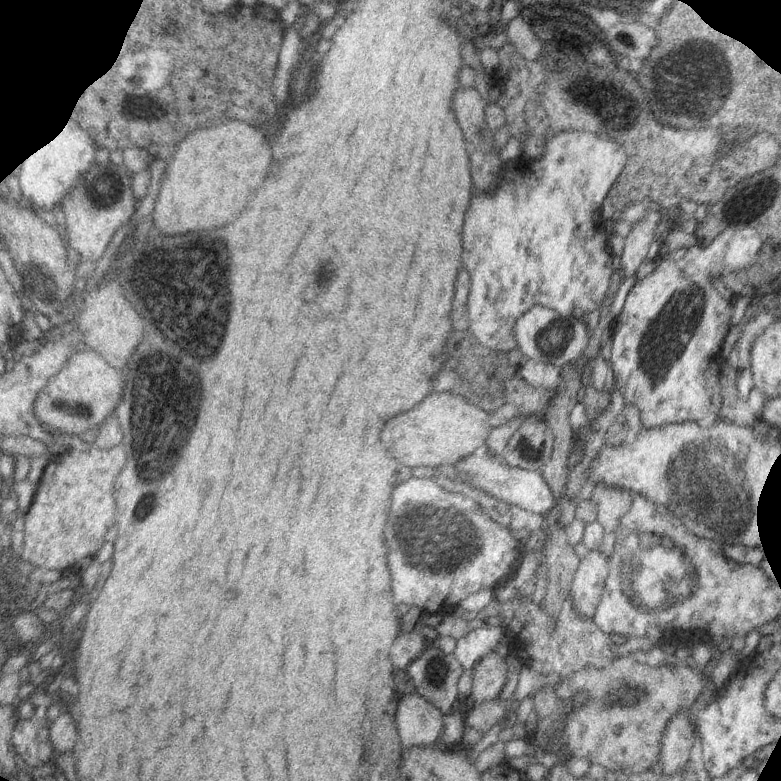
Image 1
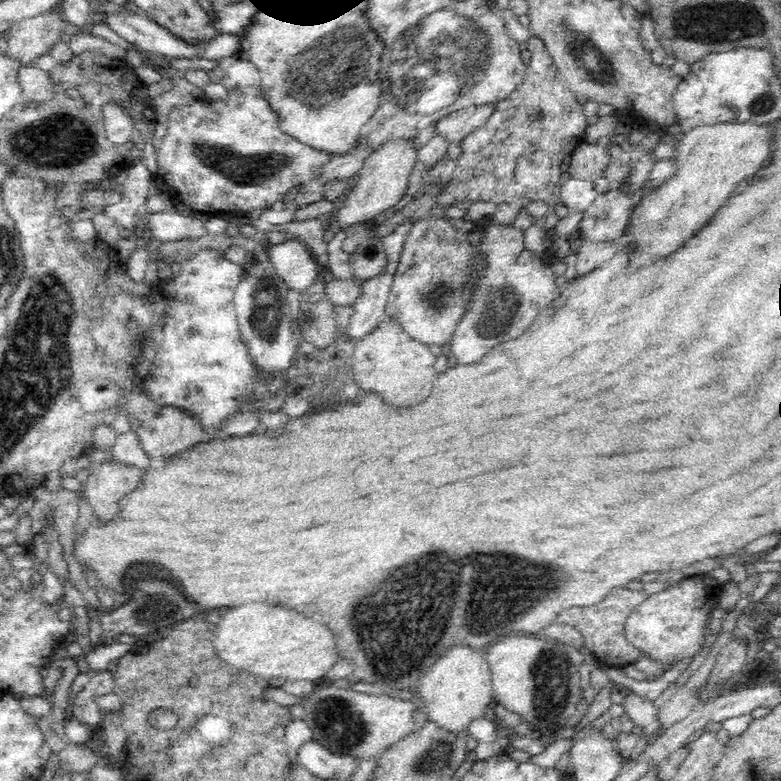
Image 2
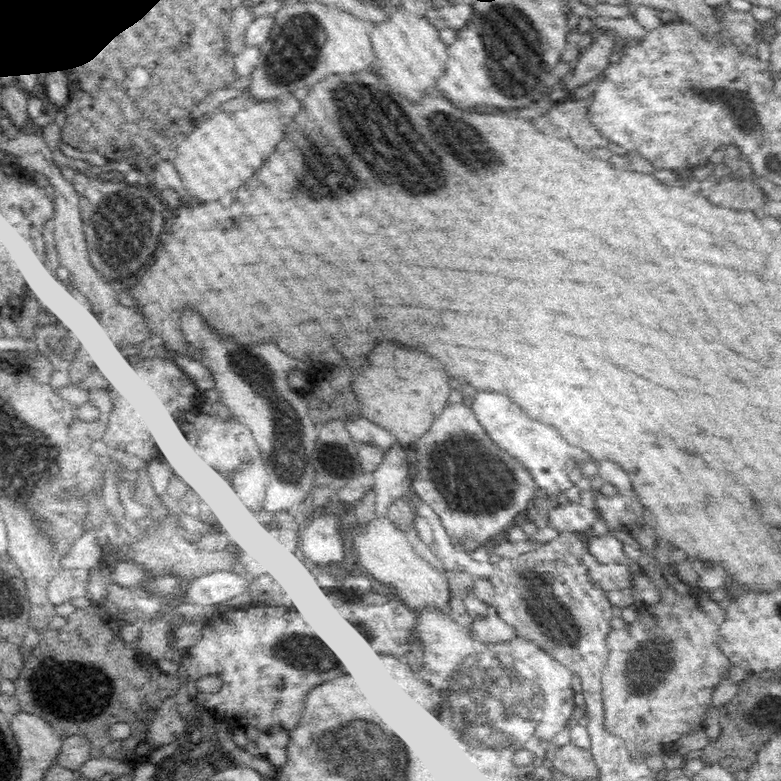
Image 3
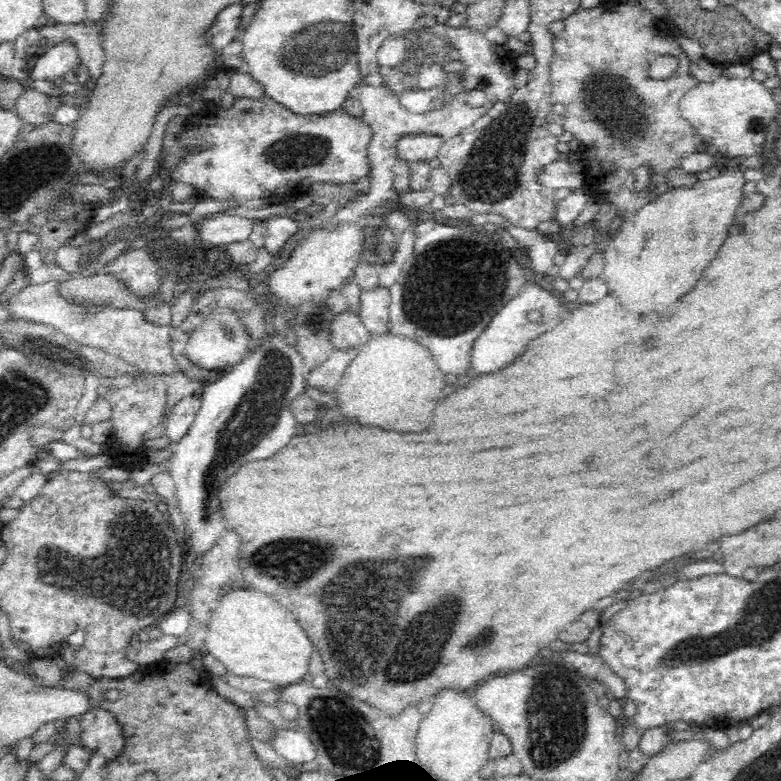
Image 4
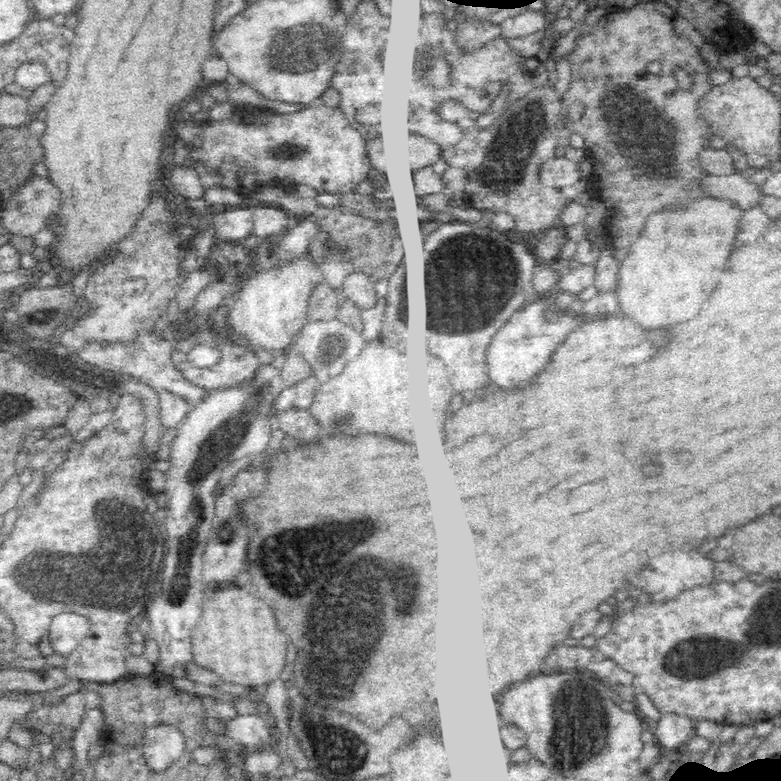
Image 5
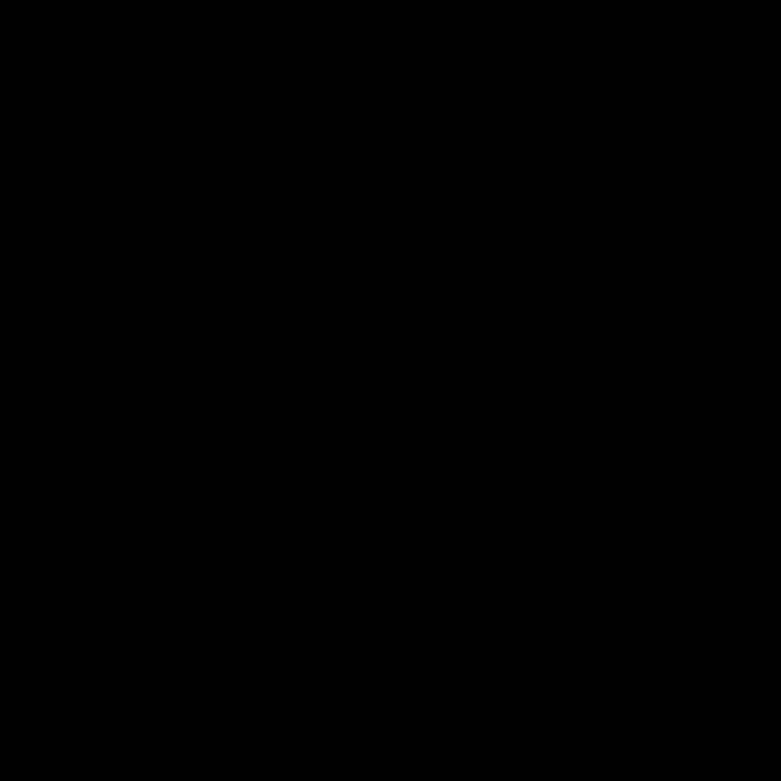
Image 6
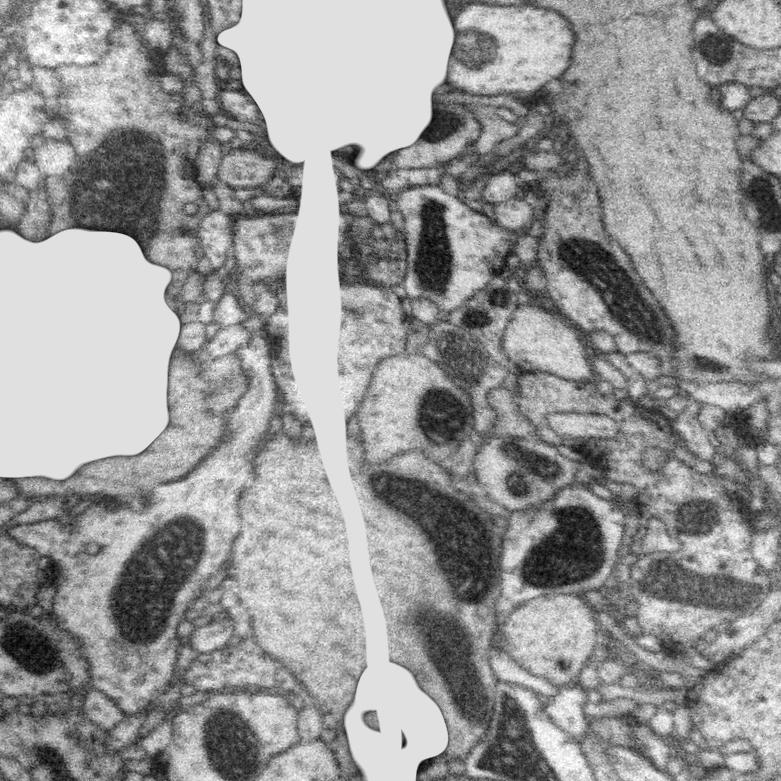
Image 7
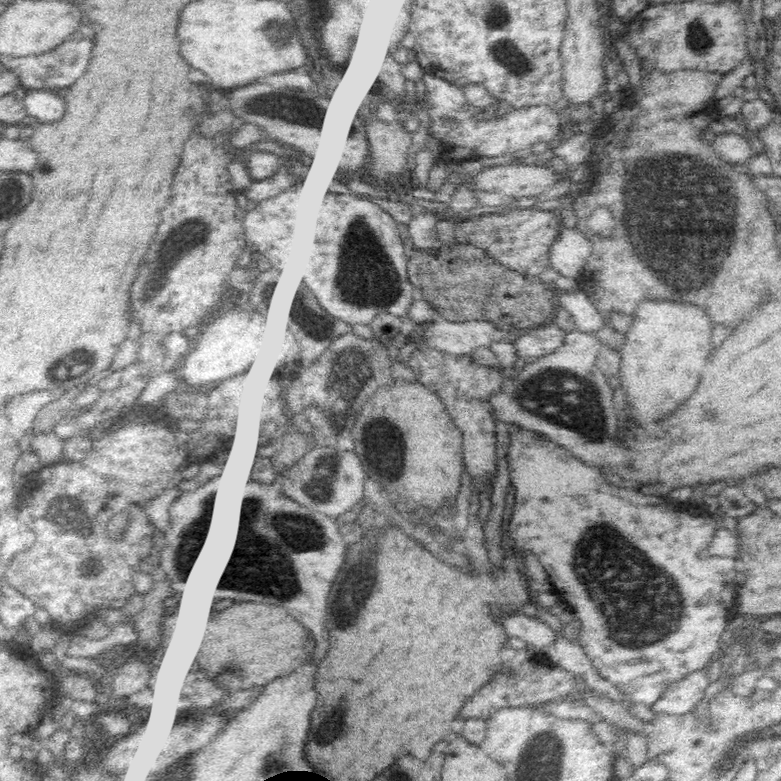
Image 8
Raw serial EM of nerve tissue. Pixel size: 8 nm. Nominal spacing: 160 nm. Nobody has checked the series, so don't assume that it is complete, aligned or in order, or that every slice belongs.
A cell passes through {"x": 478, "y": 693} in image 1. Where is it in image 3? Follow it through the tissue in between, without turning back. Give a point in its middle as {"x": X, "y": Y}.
{"x": 607, "y": 577}

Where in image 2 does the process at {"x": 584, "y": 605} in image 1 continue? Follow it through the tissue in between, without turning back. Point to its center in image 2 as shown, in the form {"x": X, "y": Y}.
{"x": 458, "y": 125}

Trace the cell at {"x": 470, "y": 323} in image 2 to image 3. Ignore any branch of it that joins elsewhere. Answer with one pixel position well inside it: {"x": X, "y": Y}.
{"x": 541, "y": 453}

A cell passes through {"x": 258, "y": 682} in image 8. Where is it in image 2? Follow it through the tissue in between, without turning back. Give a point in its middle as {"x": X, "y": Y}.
{"x": 261, "y": 640}

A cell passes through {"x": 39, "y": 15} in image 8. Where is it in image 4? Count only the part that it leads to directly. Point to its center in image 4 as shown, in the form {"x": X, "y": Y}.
{"x": 0, "y": 12}

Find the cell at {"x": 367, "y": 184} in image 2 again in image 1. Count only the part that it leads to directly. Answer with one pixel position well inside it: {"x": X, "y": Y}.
{"x": 612, "y": 506}

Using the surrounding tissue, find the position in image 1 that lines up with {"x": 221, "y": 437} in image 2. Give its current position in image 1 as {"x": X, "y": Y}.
{"x": 464, "y": 230}

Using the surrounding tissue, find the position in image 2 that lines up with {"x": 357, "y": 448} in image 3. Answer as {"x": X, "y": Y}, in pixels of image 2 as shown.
{"x": 334, "y": 331}

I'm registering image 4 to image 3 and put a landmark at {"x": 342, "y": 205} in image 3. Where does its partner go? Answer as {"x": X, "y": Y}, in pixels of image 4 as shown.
{"x": 376, "y": 564}

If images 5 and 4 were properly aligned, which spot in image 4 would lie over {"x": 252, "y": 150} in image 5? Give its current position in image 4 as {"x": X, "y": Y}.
{"x": 266, "y": 149}

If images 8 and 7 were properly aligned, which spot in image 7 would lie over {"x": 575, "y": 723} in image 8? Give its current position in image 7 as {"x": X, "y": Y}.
{"x": 202, "y": 714}

